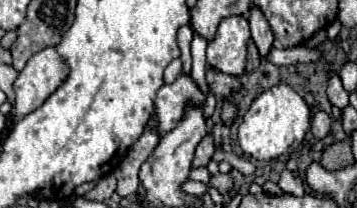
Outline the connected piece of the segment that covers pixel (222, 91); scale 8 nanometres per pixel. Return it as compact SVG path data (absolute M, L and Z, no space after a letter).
M207 71L207 79L209 79L209 87L217 97L229 97L231 93L237 93L243 85L235 75L225 75L223 71Z

